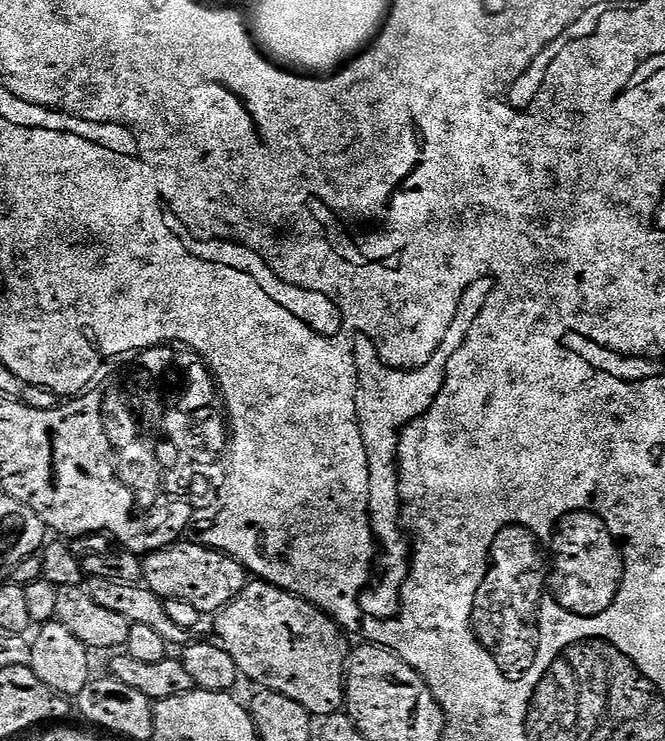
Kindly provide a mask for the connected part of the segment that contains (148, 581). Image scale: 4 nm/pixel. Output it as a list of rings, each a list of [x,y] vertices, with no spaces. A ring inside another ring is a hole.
[[[172,542],[164,546],[168,548],[160,548],[149,556],[145,555],[143,583],[163,601],[190,602],[190,606],[198,606],[201,614],[215,614],[231,604],[250,583],[249,573],[244,565],[225,552],[208,548],[199,542],[184,543]]]

